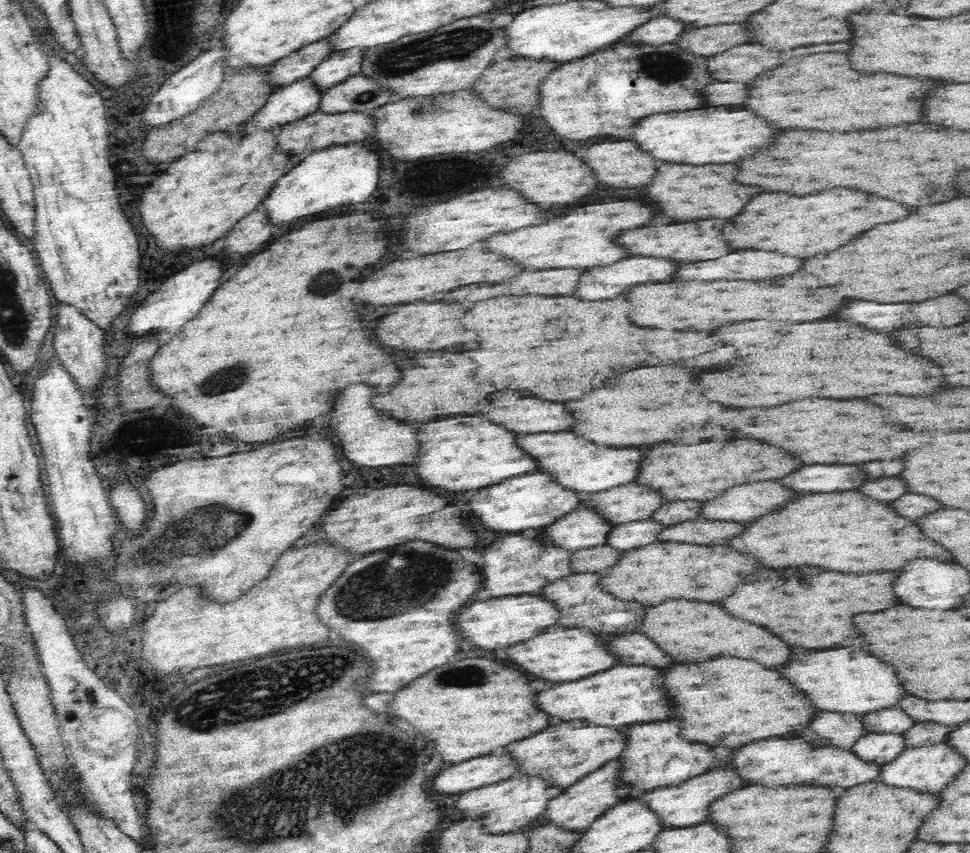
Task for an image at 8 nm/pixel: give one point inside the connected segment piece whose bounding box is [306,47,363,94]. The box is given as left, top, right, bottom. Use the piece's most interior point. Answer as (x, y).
(338, 66)

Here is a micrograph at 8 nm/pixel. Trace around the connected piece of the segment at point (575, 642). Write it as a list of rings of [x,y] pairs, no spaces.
[[[548,628],[542,634],[538,633],[530,640],[524,640],[516,646],[510,646],[504,650],[504,660],[522,670],[532,680],[544,680],[544,682],[576,682],[588,676],[594,676],[598,672],[608,670],[614,660],[604,652],[602,640],[598,636],[592,636],[582,630],[562,630],[562,628]]]

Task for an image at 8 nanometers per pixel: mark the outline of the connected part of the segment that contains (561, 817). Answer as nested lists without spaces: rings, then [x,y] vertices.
[[[612,760],[594,772],[582,776],[574,784],[558,790],[540,810],[542,820],[546,820],[548,825],[556,826],[566,832],[581,833],[588,828],[588,824],[592,824],[594,818],[598,818],[610,807],[629,800],[631,792],[628,790],[628,785],[620,783],[616,779],[616,772],[618,772],[618,764],[616,764],[616,760]]]

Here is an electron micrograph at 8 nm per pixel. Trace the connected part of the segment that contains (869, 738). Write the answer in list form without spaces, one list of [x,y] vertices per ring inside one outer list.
[[[866,733],[860,735],[849,750],[864,762],[881,765],[892,760],[904,747],[900,734]]]

